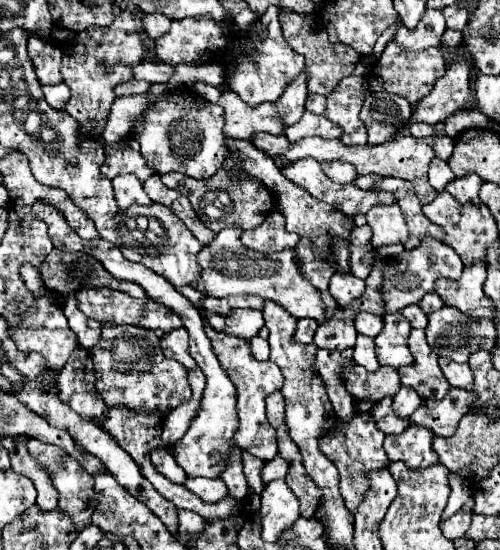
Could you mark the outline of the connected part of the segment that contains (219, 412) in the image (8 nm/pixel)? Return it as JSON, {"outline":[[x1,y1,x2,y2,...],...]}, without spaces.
{"outline":[[35,203,31,205,33,209,33,215,37,215,41,221,47,223,49,227,49,239,53,241,53,245,61,251,71,251,71,253,87,253,91,257,95,257,115,279,125,279,125,281,133,281,137,285,141,285,147,295,173,309,181,319,183,319,183,327,189,331,189,349,191,349,191,357,195,359,195,363,199,365,199,369,205,373,207,377,207,385,205,385,205,391,203,391,203,397,201,397,201,405,199,405,199,411,197,415,191,419,191,425,187,429,187,433,177,441,173,443,169,449,177,461,177,465,181,465,187,473,187,477,209,477,209,479,217,479,221,477,221,471,225,471,225,463,229,459,229,451,233,447,233,435,237,431,237,407,235,407,235,387,233,383,229,383,229,377,227,373,223,371,217,355,213,353,213,347,211,347,211,341,207,339,205,335,205,327,203,327,203,319,201,319,201,313,197,311,197,307,193,307,193,303,189,303,181,293,177,293,177,289,161,275,149,271,145,265,141,263,133,263,133,261,127,261,121,251,105,241,105,239,93,239,93,241,85,241,81,239,65,221,65,217,49,203]]}

